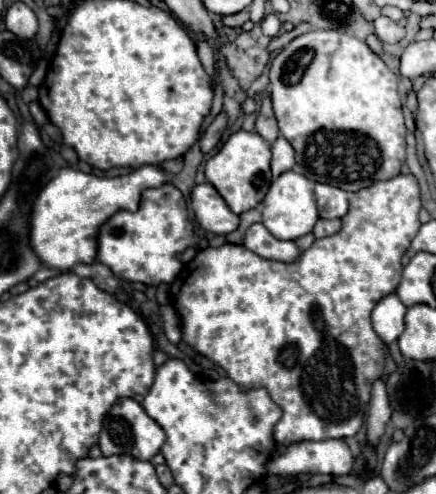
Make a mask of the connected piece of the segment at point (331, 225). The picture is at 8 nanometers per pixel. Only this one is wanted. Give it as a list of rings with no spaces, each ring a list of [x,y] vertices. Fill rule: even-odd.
[[[319,219],[317,223],[315,223],[315,227],[313,227],[313,235],[317,237],[317,239],[321,239],[321,237],[329,237],[329,235],[333,235],[333,233],[337,233],[341,229],[341,221],[339,219]]]

